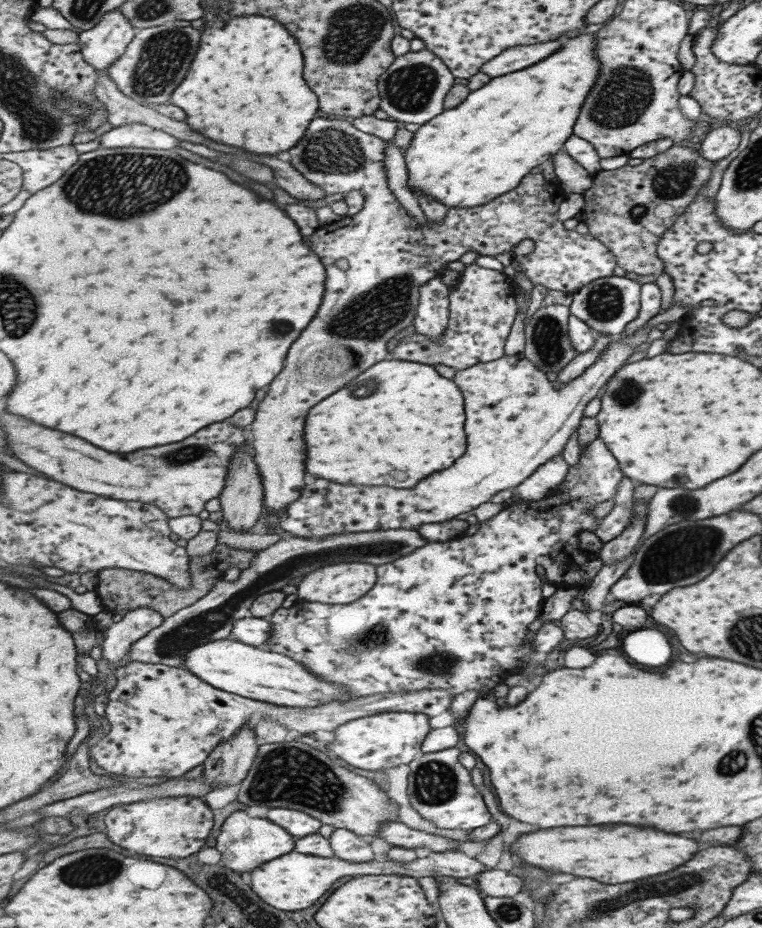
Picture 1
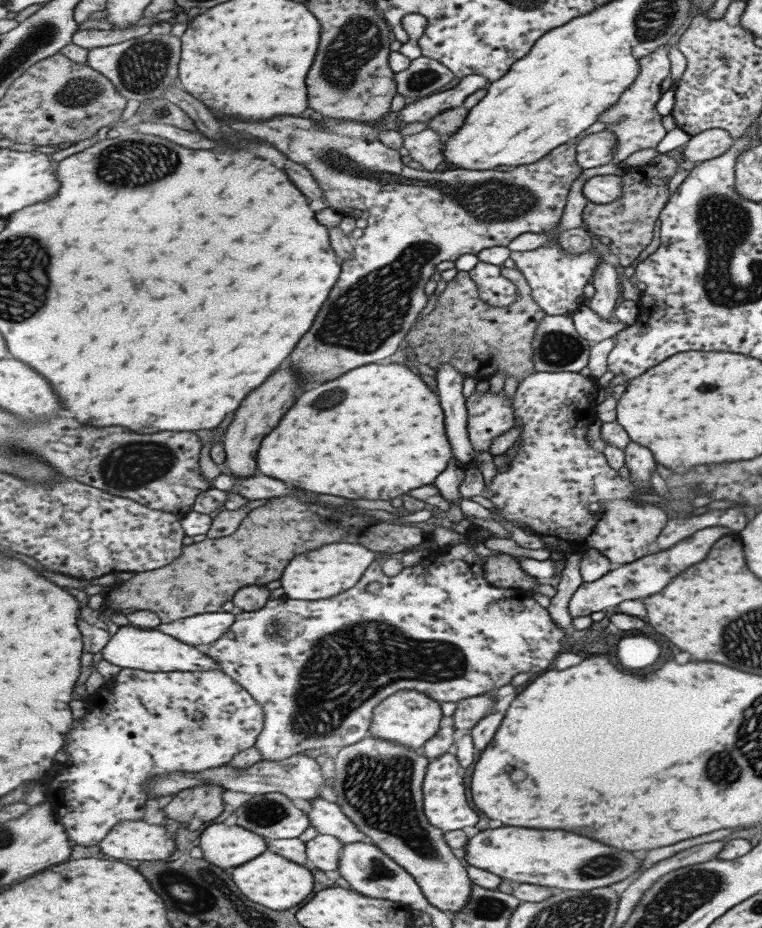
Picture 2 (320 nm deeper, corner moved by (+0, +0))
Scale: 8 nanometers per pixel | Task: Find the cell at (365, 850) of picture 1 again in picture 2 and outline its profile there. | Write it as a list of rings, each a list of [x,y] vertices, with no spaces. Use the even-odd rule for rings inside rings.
[[[319,835],[306,842],[310,864],[318,870],[329,872],[339,868],[344,843],[331,835]]]

